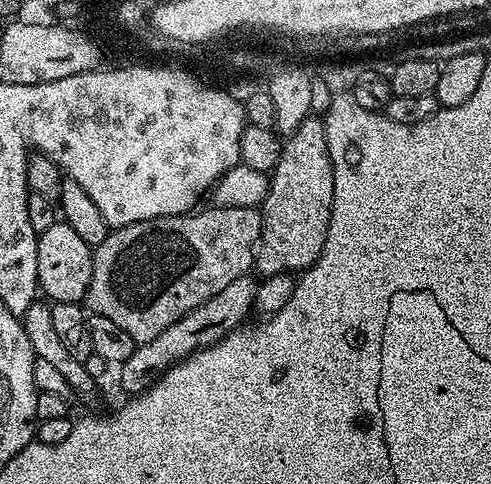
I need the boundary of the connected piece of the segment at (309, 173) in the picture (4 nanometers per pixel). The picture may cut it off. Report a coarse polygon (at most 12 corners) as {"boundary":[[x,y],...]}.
{"boundary":[[324,118],[284,140],[259,210],[262,276],[309,270],[333,208]]}

